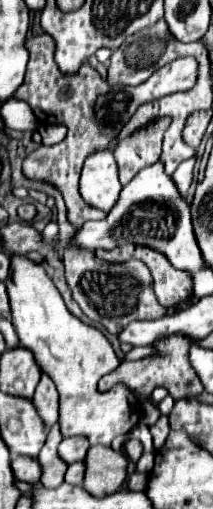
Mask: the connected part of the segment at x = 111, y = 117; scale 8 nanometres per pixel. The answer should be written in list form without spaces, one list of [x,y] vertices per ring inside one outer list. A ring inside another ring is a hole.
[[[36,35],[26,41],[26,47],[30,51],[30,63],[26,71],[26,79],[16,89],[16,97],[22,101],[28,101],[32,105],[32,111],[36,113],[36,119],[40,123],[64,123],[68,127],[66,139],[54,146],[40,146],[32,151],[24,159],[24,173],[30,179],[42,179],[52,185],[56,185],[66,201],[68,207],[68,219],[74,227],[80,227],[88,219],[104,219],[104,211],[90,207],[82,201],[78,193],[78,179],[80,169],[84,165],[84,159],[98,151],[98,149],[112,149],[116,143],[116,133],[128,121],[128,117],[136,111],[138,105],[146,101],[160,99],[164,95],[190,89],[196,79],[196,59],[194,57],[180,57],[152,73],[148,81],[144,81],[138,87],[124,87],[124,85],[108,85],[96,69],[92,69],[88,63],[82,63],[76,73],[62,73],[58,63],[54,61],[56,41],[48,35]]]

